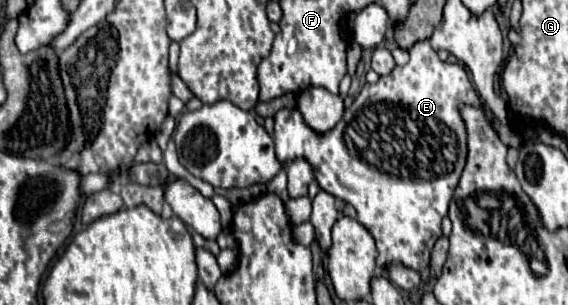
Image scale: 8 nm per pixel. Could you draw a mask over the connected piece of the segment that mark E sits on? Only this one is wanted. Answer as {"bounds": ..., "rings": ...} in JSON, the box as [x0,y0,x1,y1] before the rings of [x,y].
{"bounds":[275,41,481,273],"rings":[[[419,41],[409,49],[409,63],[397,65],[389,75],[379,77],[375,85],[365,85],[353,105],[343,113],[343,119],[327,135],[315,135],[303,121],[297,109],[281,109],[275,115],[275,151],[285,165],[293,159],[309,159],[313,163],[319,189],[329,191],[335,199],[351,203],[357,209],[357,219],[373,235],[377,243],[377,271],[385,273],[393,263],[405,265],[421,273],[429,267],[429,255],[435,241],[441,237],[441,221],[447,215],[449,201],[459,183],[467,159],[467,133],[459,115],[463,103],[481,109],[481,101],[459,63],[439,61],[429,41]]]}

